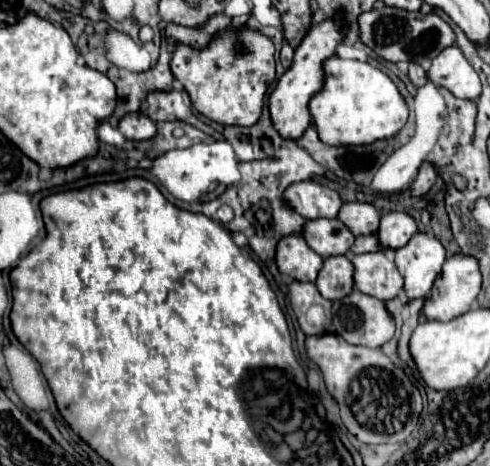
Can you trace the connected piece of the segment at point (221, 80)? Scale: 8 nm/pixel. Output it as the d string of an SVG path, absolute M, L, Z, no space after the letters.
M226 29L204 51L178 45L170 59L170 71L184 85L192 107L204 117L222 125L254 125L260 119L266 89L276 77L274 45L254 29Z

